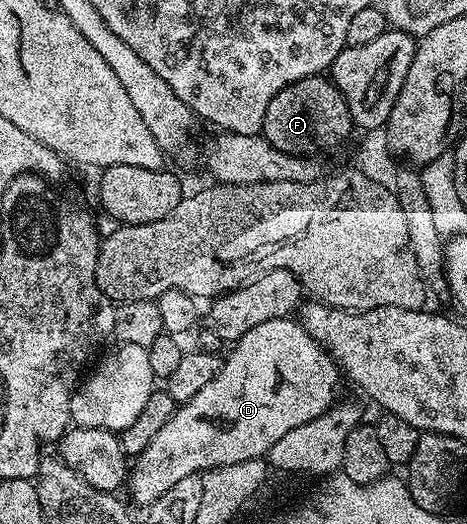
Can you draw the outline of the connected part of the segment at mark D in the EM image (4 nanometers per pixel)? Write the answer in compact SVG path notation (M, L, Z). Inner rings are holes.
M275 318L271 322L259 322L259 326L247 330L247 334L239 337L230 348L233 349L230 350L229 357L227 355L224 357L219 374L215 374L215 378L211 378L211 382L207 382L207 386L203 386L203 390L199 390L199 394L195 394L195 398L191 398L186 404L180 405L174 411L173 417L159 430L159 434L155 434L155 438L151 438L147 450L143 450L141 455L132 461L131 471L127 476L127 489L129 488L135 503L142 504L142 506L155 503L163 494L167 494L167 490L171 490L171 486L175 486L175 482L180 482L182 478L204 474L209 469L227 466L229 463L247 462L248 459L264 457L271 450L271 446L275 446L275 442L279 442L279 438L283 438L283 434L295 430L295 426L303 426L307 422L319 418L319 414L323 414L333 407L338 399L337 383L343 380L341 369L330 358L328 352L319 346L319 342L315 342L315 338L311 338L311 334L307 334L305 327L296 319Z

